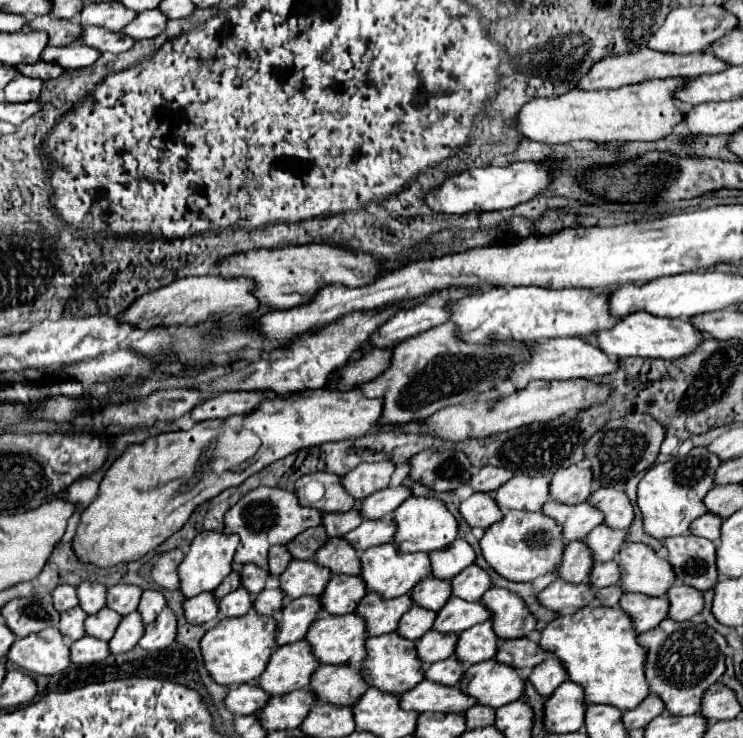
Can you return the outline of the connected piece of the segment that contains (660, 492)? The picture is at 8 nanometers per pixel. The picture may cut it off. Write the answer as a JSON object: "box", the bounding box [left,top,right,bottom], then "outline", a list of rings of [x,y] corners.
{"box":[637,447,721,539],"outline":[[[695,447],[687,457],[673,457],[665,463],[653,465],[637,485],[637,507],[643,515],[643,531],[655,539],[675,537],[689,533],[689,523],[697,515],[705,515],[703,497],[713,487],[713,467],[721,459],[715,459],[705,447]]]}

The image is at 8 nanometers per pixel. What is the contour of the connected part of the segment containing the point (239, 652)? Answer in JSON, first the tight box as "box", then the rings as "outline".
{"box":[199,611,277,687],"outline":[[[249,611],[243,617],[221,619],[219,625],[209,629],[199,641],[201,657],[211,679],[223,687],[237,687],[241,683],[251,683],[261,675],[261,667],[265,667],[265,659],[269,659],[273,647],[273,635],[277,635],[277,621],[273,617],[257,615]]]}

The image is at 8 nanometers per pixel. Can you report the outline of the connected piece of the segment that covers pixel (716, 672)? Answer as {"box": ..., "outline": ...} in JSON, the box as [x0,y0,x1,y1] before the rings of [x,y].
{"box":[637,619,727,715],"outline":[[[663,619],[655,629],[637,635],[637,643],[647,649],[647,661],[645,661],[645,679],[649,683],[649,691],[661,697],[665,711],[669,715],[695,715],[697,713],[697,703],[701,703],[701,695],[719,681],[719,677],[725,671],[725,657],[723,649],[727,647],[725,639],[711,629],[709,625],[701,621],[673,621],[673,619]]]}

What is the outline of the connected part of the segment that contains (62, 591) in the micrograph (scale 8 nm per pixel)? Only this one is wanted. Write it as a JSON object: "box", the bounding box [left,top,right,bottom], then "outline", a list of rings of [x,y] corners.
{"box":[51,585,77,611],"outline":[[[57,585],[51,593],[53,597],[53,607],[57,611],[67,611],[71,607],[77,607],[77,595],[75,595],[75,587],[71,585]]]}

